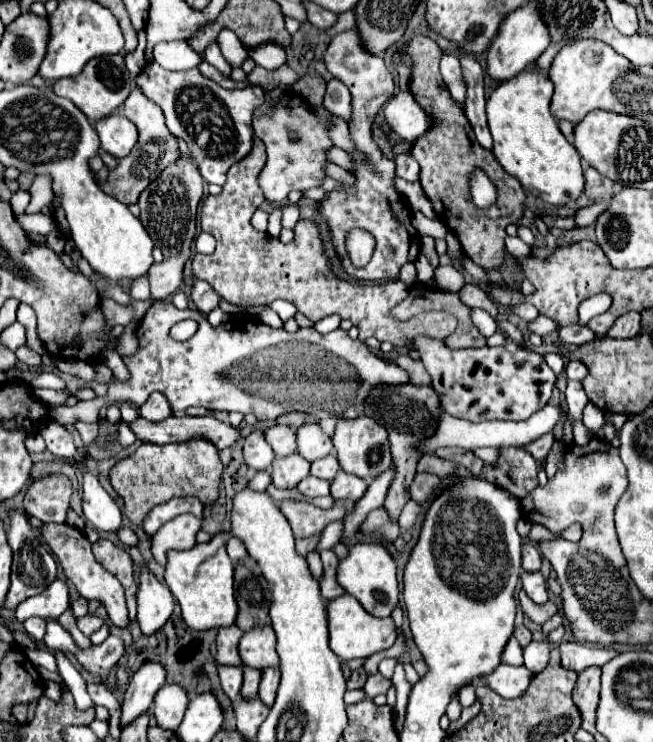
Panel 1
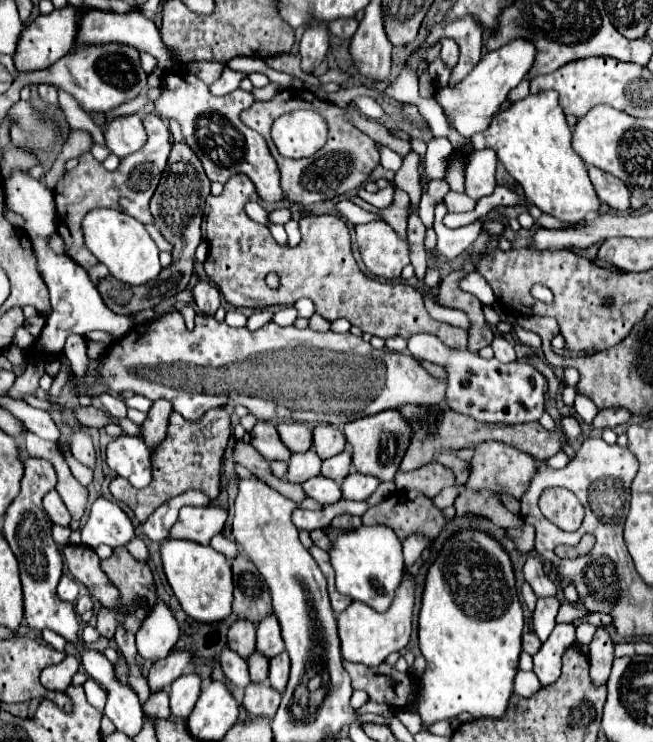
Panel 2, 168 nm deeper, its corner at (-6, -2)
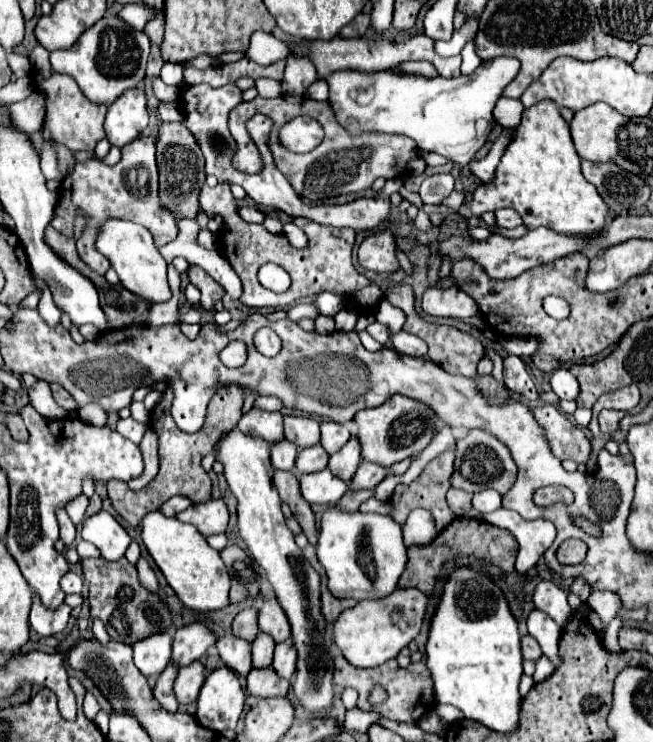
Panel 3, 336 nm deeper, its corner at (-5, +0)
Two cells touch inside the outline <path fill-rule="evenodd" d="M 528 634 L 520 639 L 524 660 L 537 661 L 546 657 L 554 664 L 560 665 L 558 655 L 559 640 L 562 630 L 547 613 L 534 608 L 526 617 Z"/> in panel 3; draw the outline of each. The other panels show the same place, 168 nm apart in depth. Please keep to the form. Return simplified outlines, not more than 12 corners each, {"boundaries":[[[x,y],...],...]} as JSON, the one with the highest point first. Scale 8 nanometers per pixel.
{"boundaries":[[[534,608],[526,617],[528,634],[543,657],[560,665],[562,630],[547,613]],[[527,634],[520,639],[524,660],[537,661],[543,652],[537,640]]]}

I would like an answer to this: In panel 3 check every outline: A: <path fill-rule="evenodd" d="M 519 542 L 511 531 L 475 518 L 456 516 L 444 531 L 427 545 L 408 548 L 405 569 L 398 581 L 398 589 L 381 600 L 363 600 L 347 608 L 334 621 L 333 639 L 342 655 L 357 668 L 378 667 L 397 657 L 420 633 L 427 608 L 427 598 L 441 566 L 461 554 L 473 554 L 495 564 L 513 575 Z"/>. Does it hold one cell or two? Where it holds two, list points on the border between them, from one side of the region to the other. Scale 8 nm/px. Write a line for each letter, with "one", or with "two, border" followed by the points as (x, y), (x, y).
A: two, border (398, 588), (416, 586), (427, 596)

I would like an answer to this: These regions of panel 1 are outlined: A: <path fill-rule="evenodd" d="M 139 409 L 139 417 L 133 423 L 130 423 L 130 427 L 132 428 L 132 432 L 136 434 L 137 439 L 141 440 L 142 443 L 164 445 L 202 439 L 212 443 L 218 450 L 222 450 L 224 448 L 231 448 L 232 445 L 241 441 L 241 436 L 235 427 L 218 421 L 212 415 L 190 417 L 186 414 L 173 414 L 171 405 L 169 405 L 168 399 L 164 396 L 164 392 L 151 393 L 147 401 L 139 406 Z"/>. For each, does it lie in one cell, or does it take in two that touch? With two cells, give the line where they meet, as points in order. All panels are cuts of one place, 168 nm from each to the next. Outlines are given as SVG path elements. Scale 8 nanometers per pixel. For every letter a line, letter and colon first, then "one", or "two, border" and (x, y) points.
A: two, border (172, 413), (170, 416), (156, 421), (139, 417)

